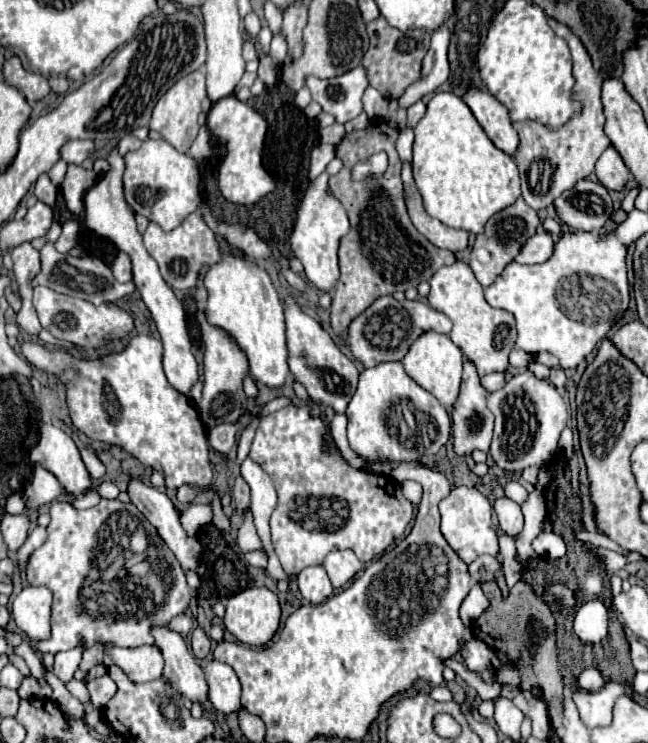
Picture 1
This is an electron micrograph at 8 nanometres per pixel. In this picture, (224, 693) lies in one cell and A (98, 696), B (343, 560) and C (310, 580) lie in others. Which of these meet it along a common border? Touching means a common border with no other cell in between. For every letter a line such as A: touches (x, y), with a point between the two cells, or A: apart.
A: apart
B: apart
C: apart

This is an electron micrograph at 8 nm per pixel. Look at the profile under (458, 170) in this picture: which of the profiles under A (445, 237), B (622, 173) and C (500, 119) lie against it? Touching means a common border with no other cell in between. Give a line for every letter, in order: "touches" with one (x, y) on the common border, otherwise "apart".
A: touches (426, 210)
B: apart
C: touches (484, 129)

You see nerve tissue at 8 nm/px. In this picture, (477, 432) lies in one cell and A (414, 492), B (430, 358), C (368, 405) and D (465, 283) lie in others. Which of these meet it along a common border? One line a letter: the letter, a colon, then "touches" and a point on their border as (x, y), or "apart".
A: apart
B: touches (460, 382)
C: touches (451, 425)
D: touches (473, 366)

